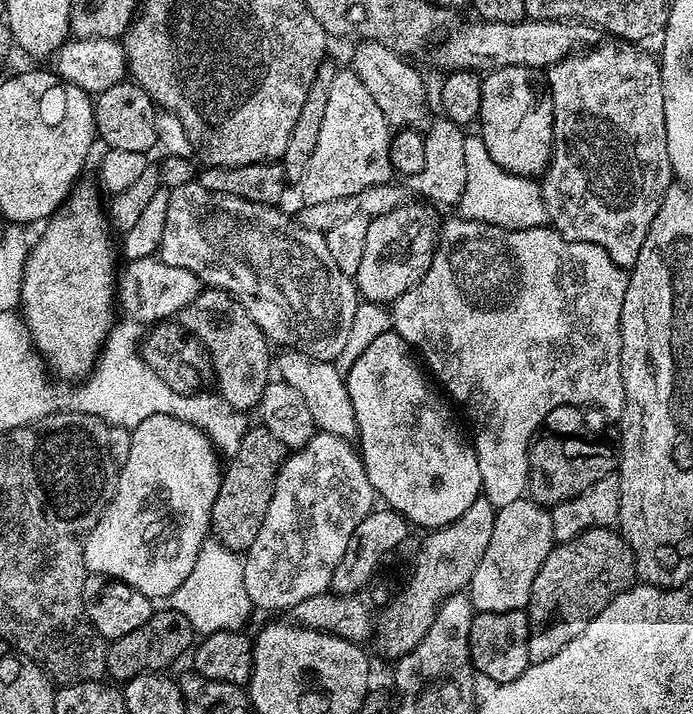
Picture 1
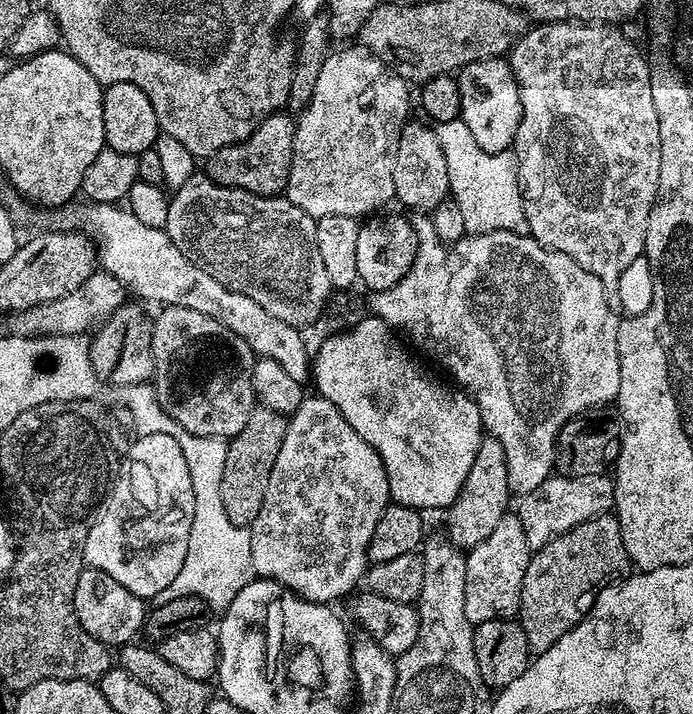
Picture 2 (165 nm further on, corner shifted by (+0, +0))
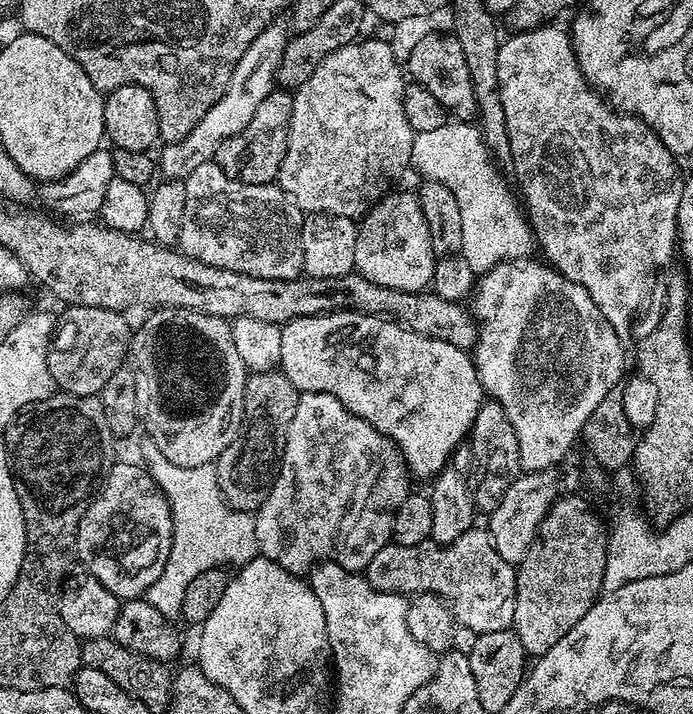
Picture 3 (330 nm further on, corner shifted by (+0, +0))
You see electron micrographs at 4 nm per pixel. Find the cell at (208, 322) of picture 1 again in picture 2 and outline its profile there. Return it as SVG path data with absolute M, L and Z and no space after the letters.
M164 306L157 312L160 313L152 320L152 357L156 363L155 375L161 380L158 388L163 393L160 405L164 412L170 414L182 430L190 430L190 434L225 438L237 436L242 426L246 426L246 418L250 418L254 407L252 368L257 357L250 346L246 346L234 330L226 330L222 322L214 322L214 318L206 314L198 314L198 310L186 310L186 306Z

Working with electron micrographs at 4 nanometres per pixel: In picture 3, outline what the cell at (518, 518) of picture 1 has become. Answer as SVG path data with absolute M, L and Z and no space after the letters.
M474 526L462 534L453 544L435 544L434 541L418 542L418 546L398 546L388 543L370 558L366 569L366 579L374 590L419 594L429 592L441 596L452 605L452 615L461 629L469 628L472 634L506 630L514 622L514 602L516 601L516 568L498 554L487 527Z

